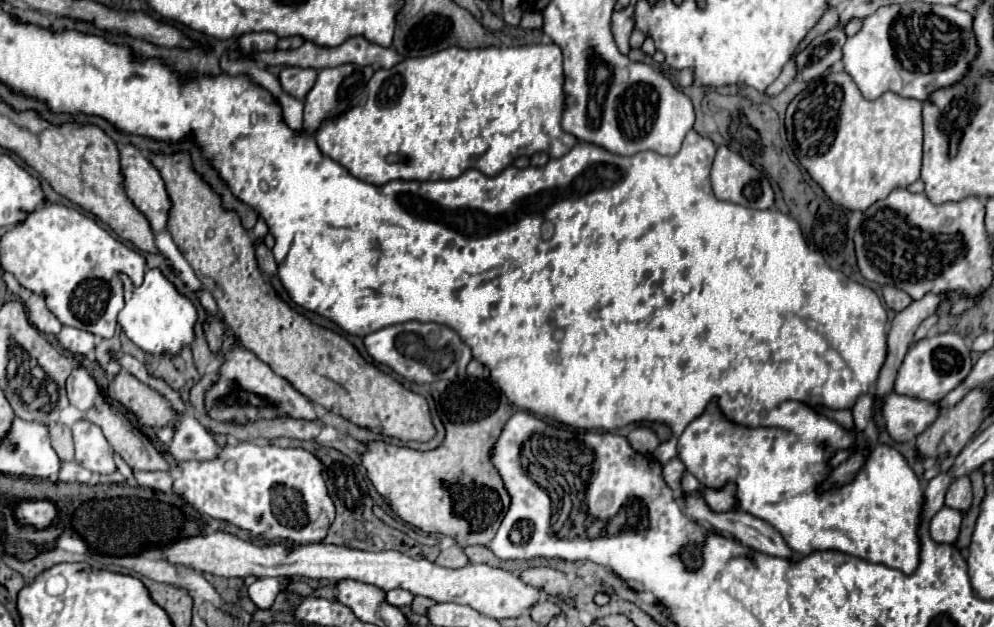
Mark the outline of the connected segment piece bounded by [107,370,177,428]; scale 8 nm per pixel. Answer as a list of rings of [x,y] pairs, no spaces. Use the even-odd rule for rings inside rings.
[[[121,370],[107,388],[109,396],[117,402],[121,402],[127,410],[135,412],[139,418],[139,424],[163,428],[173,426],[177,422],[177,412],[171,408],[171,404],[161,396],[157,390],[139,382],[129,372]]]

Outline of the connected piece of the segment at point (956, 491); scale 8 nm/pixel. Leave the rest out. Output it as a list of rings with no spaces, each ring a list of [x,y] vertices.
[[[961,476],[957,478],[947,494],[945,494],[945,506],[949,508],[955,508],[959,512],[965,512],[969,506],[971,506],[971,500],[973,500],[973,492],[971,492],[971,482],[969,482],[969,476]]]

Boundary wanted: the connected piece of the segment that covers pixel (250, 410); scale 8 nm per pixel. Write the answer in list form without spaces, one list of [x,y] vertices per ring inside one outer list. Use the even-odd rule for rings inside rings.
[[[237,348],[225,356],[223,366],[219,368],[219,382],[213,384],[205,394],[205,408],[211,418],[223,422],[253,422],[259,418],[277,416],[317,420],[311,402],[301,392],[297,392],[285,378],[277,376],[265,362],[261,362],[253,352],[245,348]]]

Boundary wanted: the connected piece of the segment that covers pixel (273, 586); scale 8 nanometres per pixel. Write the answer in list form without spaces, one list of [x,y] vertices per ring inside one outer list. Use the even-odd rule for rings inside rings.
[[[257,578],[251,586],[249,586],[249,598],[263,610],[271,608],[275,596],[279,592],[283,592],[283,588],[287,586],[289,578]]]

